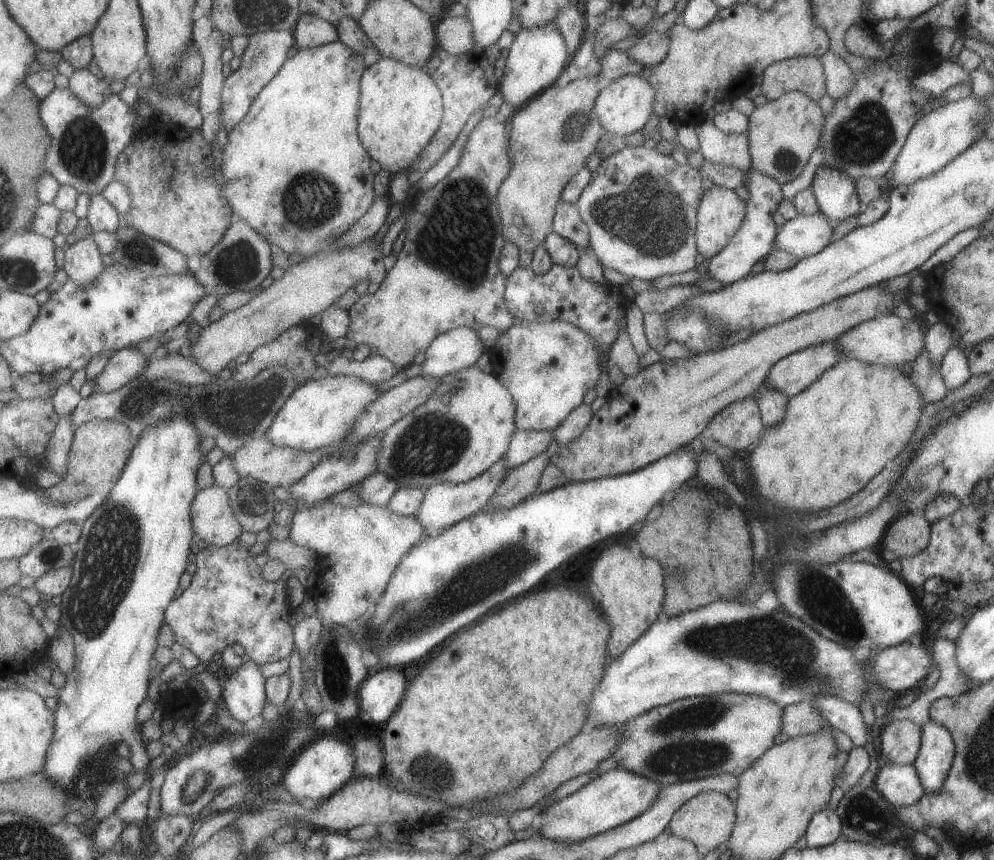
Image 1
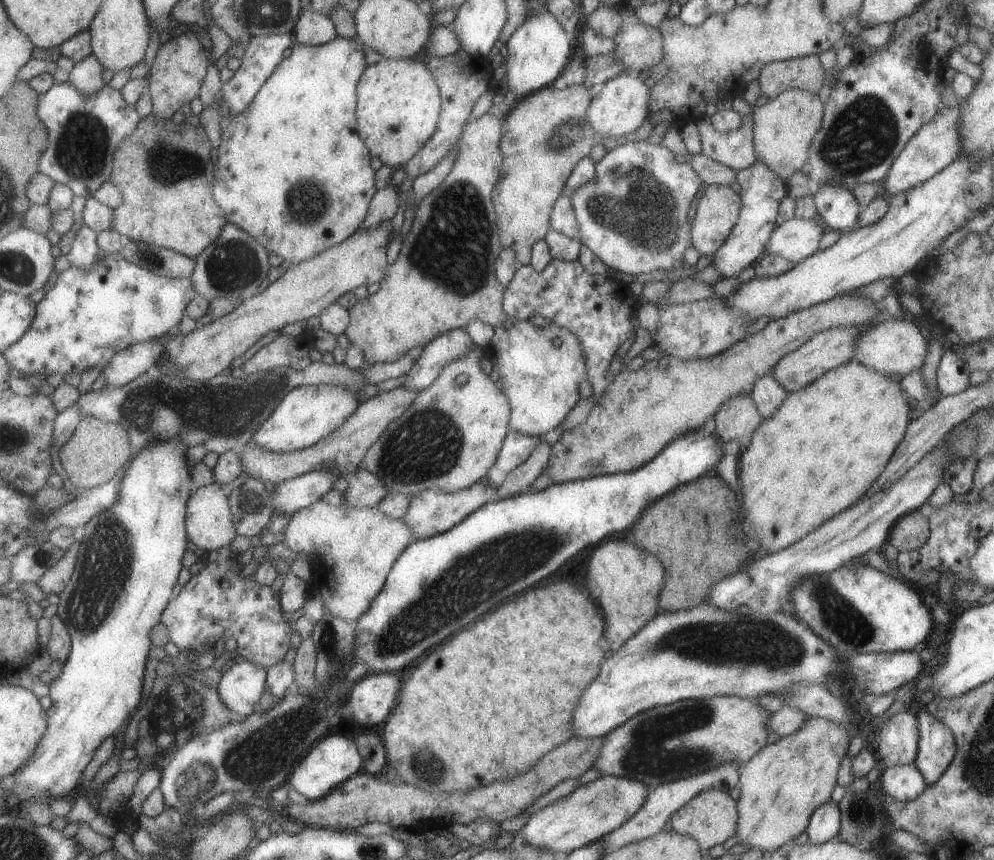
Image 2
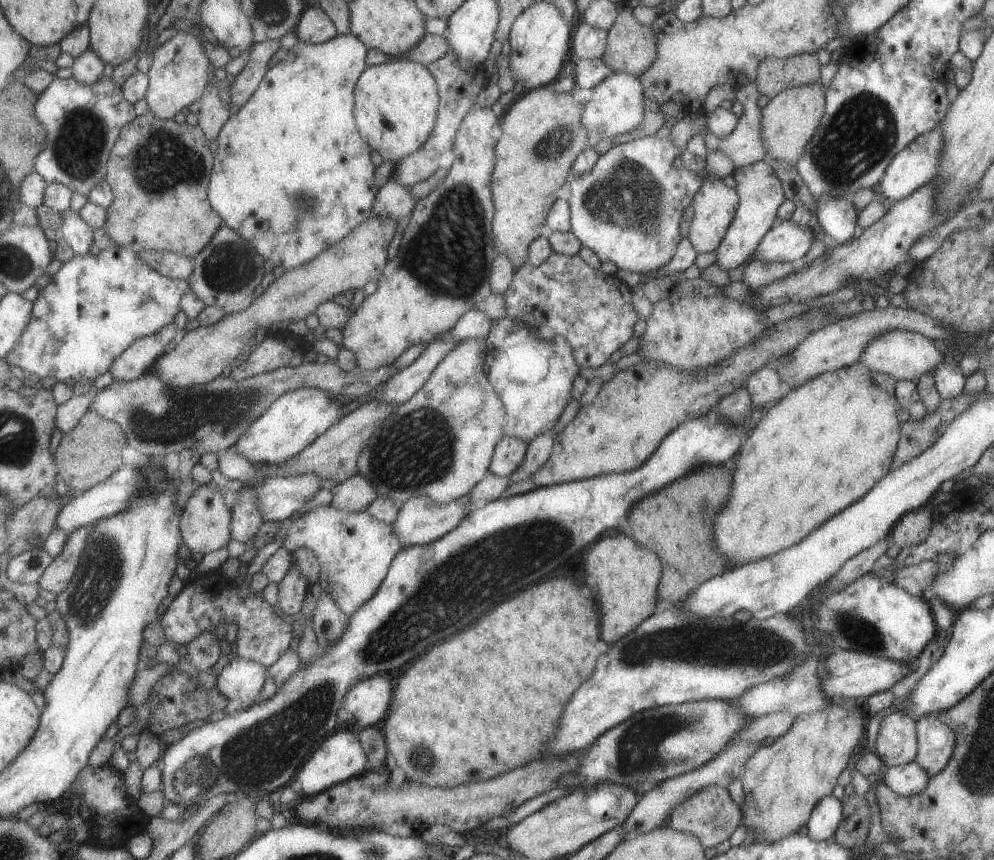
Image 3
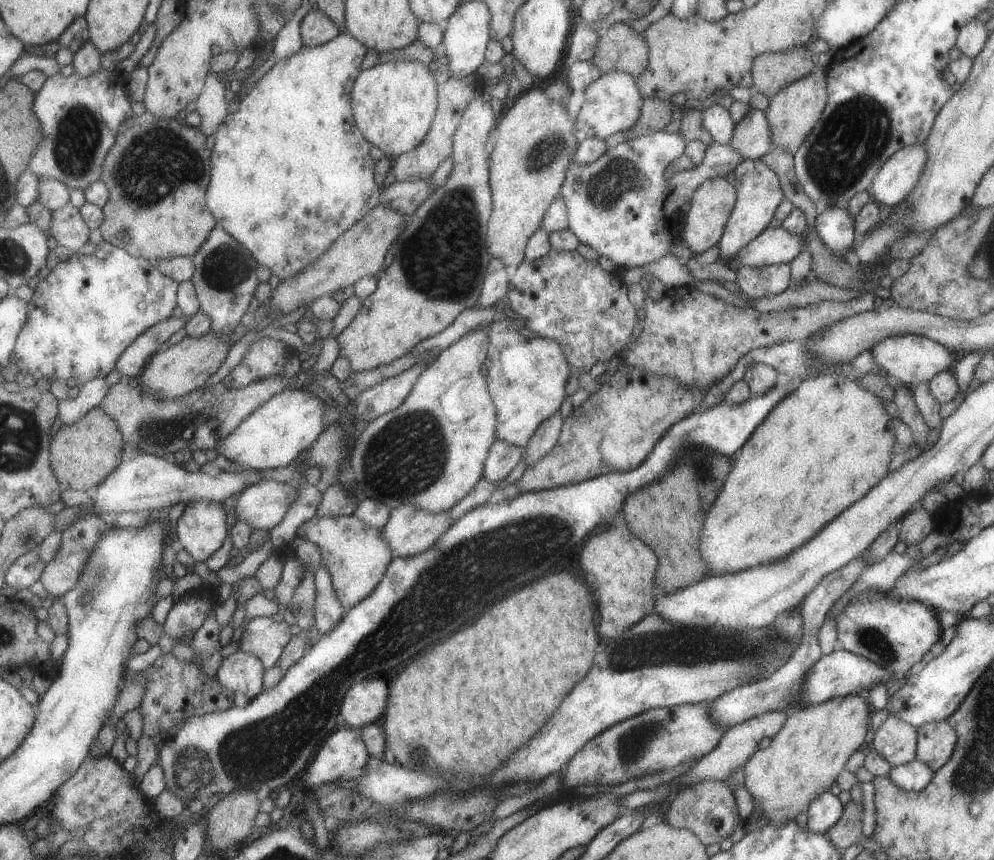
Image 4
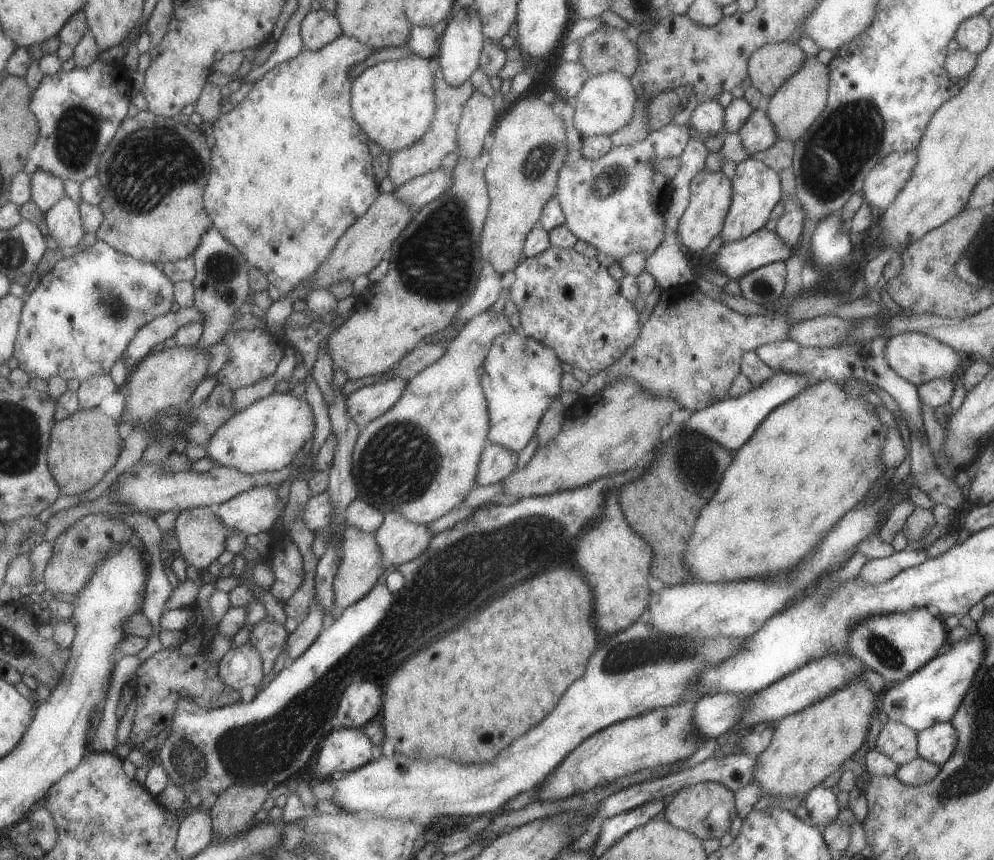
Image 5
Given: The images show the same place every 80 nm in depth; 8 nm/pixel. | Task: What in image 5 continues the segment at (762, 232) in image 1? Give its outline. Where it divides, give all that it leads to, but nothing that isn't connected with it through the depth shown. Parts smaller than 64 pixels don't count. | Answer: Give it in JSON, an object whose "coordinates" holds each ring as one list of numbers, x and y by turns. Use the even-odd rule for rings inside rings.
{"coordinates":[[748,156,739,161,735,166,734,177,730,180,732,201,719,234,723,245,747,238,755,231,769,226,770,212,782,198,778,174,763,161]]}

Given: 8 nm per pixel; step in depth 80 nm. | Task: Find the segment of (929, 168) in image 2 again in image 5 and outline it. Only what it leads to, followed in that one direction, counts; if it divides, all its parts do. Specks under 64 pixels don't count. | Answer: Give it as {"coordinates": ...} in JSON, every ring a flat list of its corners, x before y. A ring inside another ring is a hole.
{"coordinates":[[897,151,882,158,863,181,861,192,867,206,886,209,907,182,915,163,915,151]]}

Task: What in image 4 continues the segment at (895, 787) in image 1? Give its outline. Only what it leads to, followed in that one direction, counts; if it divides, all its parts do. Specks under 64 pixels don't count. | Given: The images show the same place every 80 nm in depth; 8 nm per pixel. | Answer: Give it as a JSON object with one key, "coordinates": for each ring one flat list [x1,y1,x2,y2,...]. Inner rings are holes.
{"coordinates":[[915,758,911,762,891,767,886,776,902,791,919,792,931,782,933,773,926,764]]}

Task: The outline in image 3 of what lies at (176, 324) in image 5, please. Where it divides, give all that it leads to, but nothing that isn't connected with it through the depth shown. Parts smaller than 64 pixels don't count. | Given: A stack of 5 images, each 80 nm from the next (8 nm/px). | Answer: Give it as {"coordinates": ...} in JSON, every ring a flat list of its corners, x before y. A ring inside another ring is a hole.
{"coordinates":[[171,322,159,328,154,334,135,340,123,350,111,364,108,372,117,381,129,381,139,378,153,367,153,362,166,352,167,344,174,338,178,326]]}

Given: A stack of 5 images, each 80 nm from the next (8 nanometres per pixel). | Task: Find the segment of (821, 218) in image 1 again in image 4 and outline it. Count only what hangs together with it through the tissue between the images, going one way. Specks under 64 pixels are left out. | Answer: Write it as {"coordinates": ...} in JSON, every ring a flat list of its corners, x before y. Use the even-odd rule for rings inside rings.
{"coordinates":[[773,223,749,244,740,248,730,266,739,268,741,265,762,267,779,263,789,264,802,248,802,236,785,230,779,223]]}

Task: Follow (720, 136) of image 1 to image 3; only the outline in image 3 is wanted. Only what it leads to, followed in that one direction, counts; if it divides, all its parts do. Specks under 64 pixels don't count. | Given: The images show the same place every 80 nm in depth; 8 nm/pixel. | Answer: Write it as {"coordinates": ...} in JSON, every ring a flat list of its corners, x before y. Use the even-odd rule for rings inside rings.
{"coordinates":[[751,82,739,87,735,97,743,110,735,129,721,139,716,138,708,129,699,133,703,136,707,152,724,153,731,160,734,169,737,169,765,160,767,155,760,140,760,108,756,104,756,84]]}

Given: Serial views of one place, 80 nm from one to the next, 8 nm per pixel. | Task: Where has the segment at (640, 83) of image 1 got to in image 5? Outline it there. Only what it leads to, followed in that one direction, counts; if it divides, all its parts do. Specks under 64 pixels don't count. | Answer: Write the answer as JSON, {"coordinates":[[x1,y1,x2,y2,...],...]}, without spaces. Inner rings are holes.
{"coordinates":[[617,71,592,75,583,83,576,94,576,98,573,105,573,122,576,130,583,138,597,135,609,136,632,119,633,111,640,104,630,79]]}

